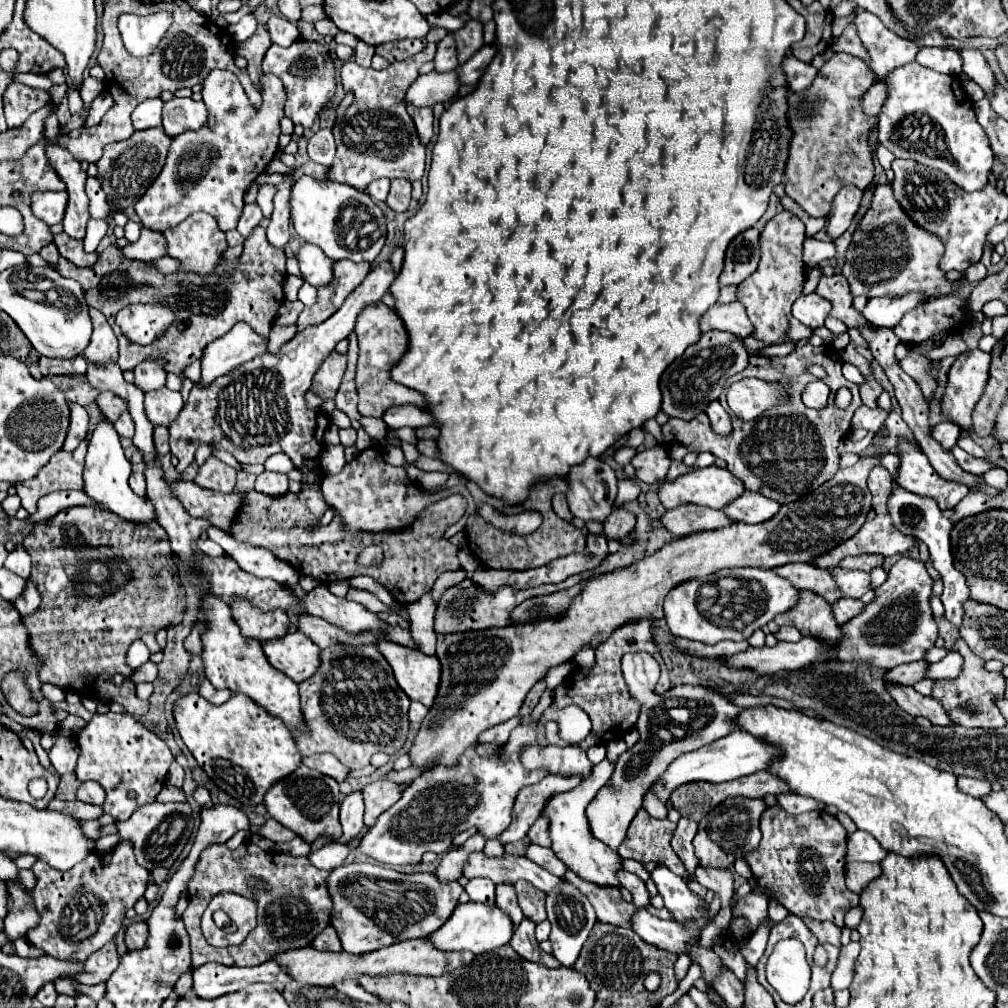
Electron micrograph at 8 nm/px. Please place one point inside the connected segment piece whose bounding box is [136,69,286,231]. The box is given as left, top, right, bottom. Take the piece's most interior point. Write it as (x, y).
(220, 161)

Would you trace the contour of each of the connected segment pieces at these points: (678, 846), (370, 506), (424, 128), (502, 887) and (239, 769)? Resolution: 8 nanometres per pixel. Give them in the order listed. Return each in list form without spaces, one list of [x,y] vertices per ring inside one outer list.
[[[682,817],[682,819],[678,821],[678,827],[676,827],[676,831],[674,831],[674,835],[672,835],[672,841],[670,841],[674,853],[684,861],[690,879],[694,879],[694,869],[696,869],[696,865],[698,865],[698,859],[696,859],[694,847],[692,847],[692,839],[694,839],[696,827],[698,827],[698,825],[696,825],[692,819]]]
[[[370,447],[352,459],[338,475],[326,475],[322,481],[322,495],[326,503],[342,517],[342,525],[348,533],[396,533],[410,527],[428,505],[452,495],[452,489],[432,495],[416,491],[404,467],[390,467],[382,459],[382,453]]]
[[[408,105],[408,111],[416,123],[416,129],[418,129],[418,135],[422,135],[422,143],[428,143],[430,137],[434,135],[432,133],[432,119],[434,119],[434,111],[432,107],[414,107],[414,105]]]
[[[512,883],[496,885],[496,905],[502,907],[502,911],[510,915],[510,919],[514,919],[514,927],[518,927],[518,923],[524,919],[522,909],[516,901],[516,889]]]
[[[188,693],[176,701],[174,719],[184,745],[198,765],[222,791],[244,807],[264,803],[266,791],[302,765],[302,755],[286,725],[266,715],[262,707],[244,695],[232,695],[228,703],[216,707],[198,693]]]

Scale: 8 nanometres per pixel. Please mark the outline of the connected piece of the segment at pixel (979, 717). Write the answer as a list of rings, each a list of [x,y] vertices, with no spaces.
[[[956,639],[952,651],[956,651],[956,653],[960,653],[964,657],[962,671],[960,671],[960,675],[956,679],[934,681],[932,697],[942,703],[942,707],[954,719],[956,725],[962,725],[962,727],[992,727],[992,729],[1004,727],[1006,719],[1002,717],[1002,713],[998,711],[998,707],[992,701],[994,697],[1002,697],[1004,695],[1004,675],[986,671],[984,669],[984,659],[978,659],[968,649],[964,639]]]

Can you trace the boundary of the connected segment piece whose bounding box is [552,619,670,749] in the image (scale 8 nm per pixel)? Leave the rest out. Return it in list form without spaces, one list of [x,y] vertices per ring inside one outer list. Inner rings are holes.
[[[642,619],[642,623],[630,623],[630,627],[620,627],[618,631],[614,631],[614,637],[610,637],[606,643],[602,643],[602,647],[598,647],[598,651],[596,651],[596,665],[592,669],[578,669],[574,673],[574,677],[570,675],[564,681],[564,685],[554,691],[554,703],[552,703],[554,709],[556,707],[564,709],[566,705],[578,705],[590,717],[592,731],[582,741],[584,749],[590,749],[592,745],[606,745],[612,739],[624,737],[626,731],[630,731],[634,727],[636,719],[638,719],[640,703],[632,699],[632,695],[628,691],[628,685],[626,685],[624,677],[622,677],[622,671],[620,671],[620,659],[622,659],[624,653],[628,653],[628,651],[652,653],[652,657],[662,667],[662,675],[660,675],[660,679],[658,679],[658,683],[654,687],[654,693],[662,695],[662,693],[666,693],[670,689],[668,671],[664,667],[660,649],[658,649],[658,645],[652,639],[650,625],[652,625],[650,619]]]

